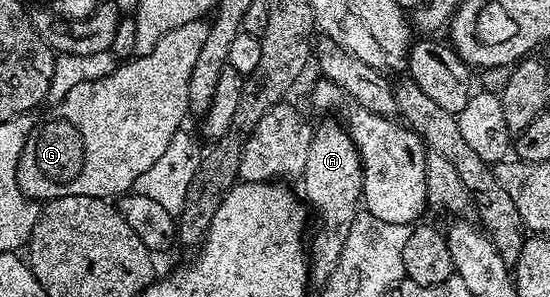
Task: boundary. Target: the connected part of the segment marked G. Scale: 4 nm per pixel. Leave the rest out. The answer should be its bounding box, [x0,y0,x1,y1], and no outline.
[17,19,209,203]

